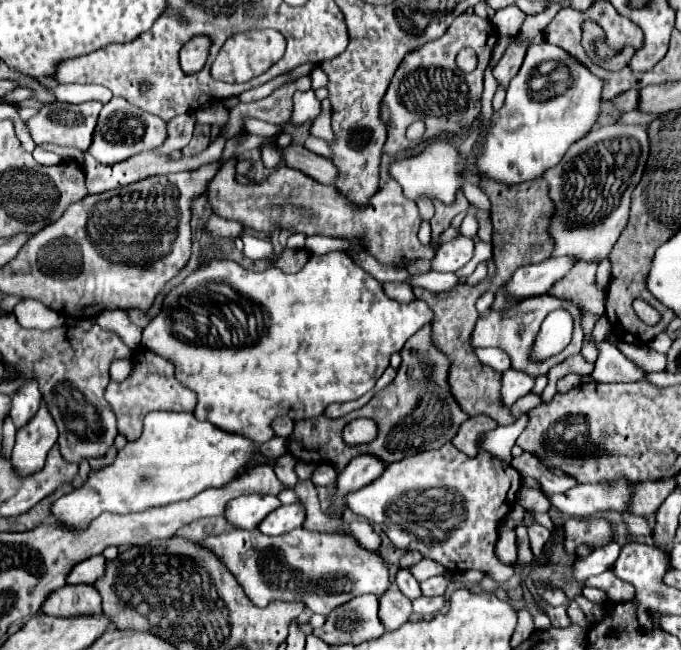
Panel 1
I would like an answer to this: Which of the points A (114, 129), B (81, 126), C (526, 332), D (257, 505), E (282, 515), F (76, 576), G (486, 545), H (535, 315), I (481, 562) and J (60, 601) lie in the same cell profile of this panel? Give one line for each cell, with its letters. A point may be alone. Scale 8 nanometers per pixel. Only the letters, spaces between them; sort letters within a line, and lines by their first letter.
A
B
C H
D
E
F
G I
J

